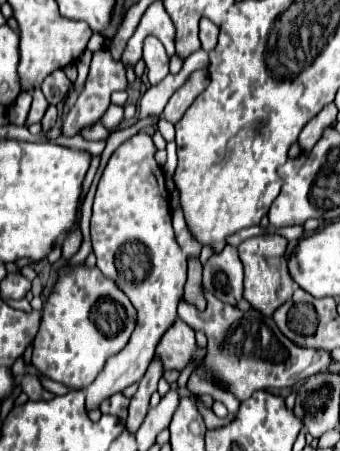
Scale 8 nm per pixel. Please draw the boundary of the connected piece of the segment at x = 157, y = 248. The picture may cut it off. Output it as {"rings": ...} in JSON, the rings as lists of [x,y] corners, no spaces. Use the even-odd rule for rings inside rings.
{"rings":[[[140,131],[112,153],[98,181],[90,221],[98,269],[126,293],[136,307],[138,319],[128,345],[108,359],[98,379],[86,387],[86,411],[100,409],[104,399],[142,379],[154,357],[156,343],[176,319],[176,307],[186,283],[186,259],[174,239],[164,173],[154,155],[152,137]]]}

